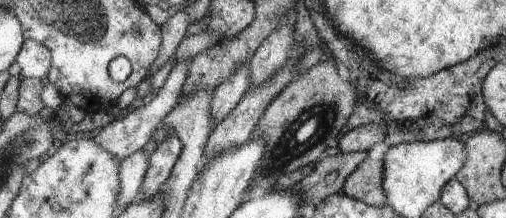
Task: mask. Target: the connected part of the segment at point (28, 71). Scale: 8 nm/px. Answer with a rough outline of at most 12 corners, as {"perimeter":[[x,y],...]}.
{"perimeter":[[25,39],[17,63],[21,77],[45,81],[52,55]]}

